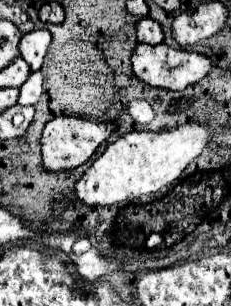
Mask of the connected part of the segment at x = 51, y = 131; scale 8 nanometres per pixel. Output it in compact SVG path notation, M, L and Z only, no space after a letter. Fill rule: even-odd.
M58 116L52 118L40 138L40 146L42 146L42 164L46 170L70 170L76 168L80 164L84 164L94 152L96 148L106 142L114 132L118 132L120 124L118 122L90 122L84 120L80 116Z

